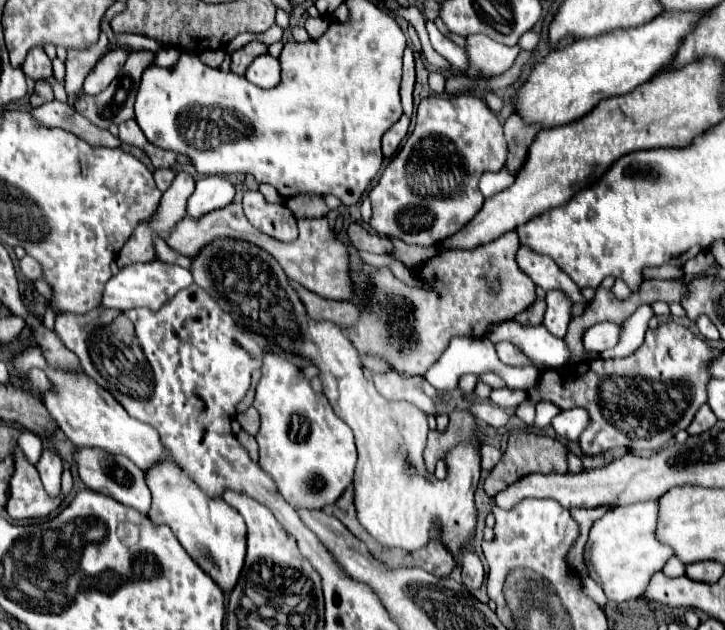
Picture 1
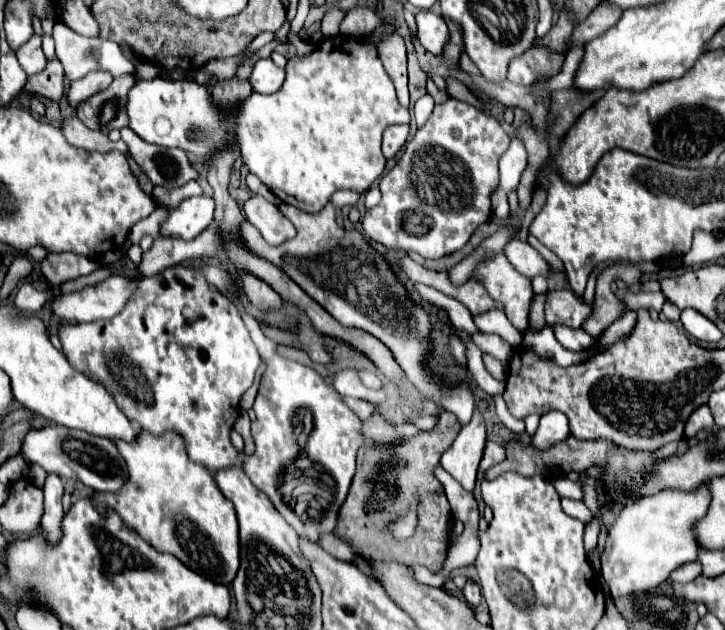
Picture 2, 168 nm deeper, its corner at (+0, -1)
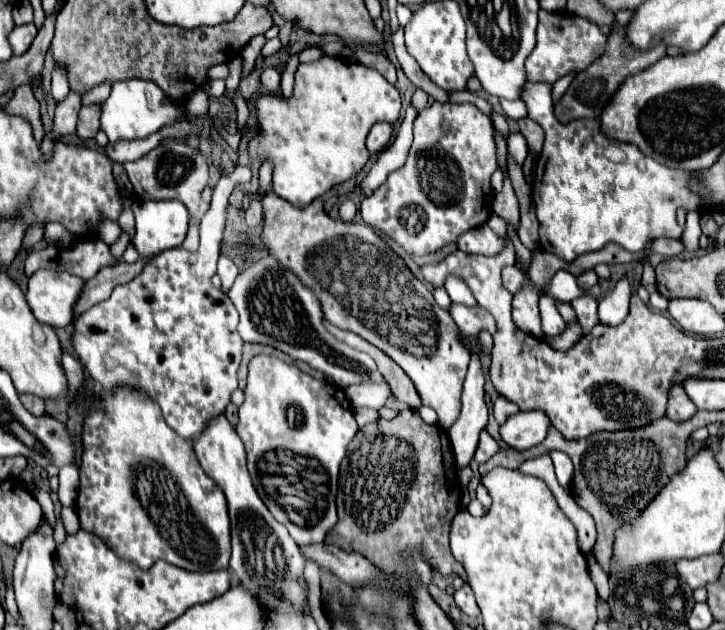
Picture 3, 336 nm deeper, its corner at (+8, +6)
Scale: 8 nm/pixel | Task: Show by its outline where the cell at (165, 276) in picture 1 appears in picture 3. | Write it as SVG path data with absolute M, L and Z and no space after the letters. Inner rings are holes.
M39 269L29 277L25 301L37 321L53 327L67 327L71 325L73 305L83 285L85 283L71 273Z

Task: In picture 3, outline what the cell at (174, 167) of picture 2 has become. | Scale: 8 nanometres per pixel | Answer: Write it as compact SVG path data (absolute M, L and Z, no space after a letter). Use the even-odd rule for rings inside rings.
M169 141L169 149L157 147L151 153L147 153L143 159L133 161L133 163L123 163L125 173L133 185L133 191L141 199L151 199L151 201L163 201L163 199L177 199L181 201L187 211L189 211L189 231L183 241L183 249L195 251L199 247L199 223L205 211L209 209L209 203L203 201L201 193L207 187L209 181L209 163L203 157L199 149L193 149L187 143L177 143Z

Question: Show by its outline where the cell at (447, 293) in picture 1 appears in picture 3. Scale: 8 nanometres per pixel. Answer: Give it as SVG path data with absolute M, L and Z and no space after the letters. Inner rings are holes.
M509 265L509 267L503 269L503 287L505 287L509 293L515 293L515 291L523 285L523 281L525 281L525 275L523 275L517 267Z

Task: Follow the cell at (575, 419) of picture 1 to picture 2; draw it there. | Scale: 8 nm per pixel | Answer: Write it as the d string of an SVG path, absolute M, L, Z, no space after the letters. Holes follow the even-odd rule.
M547 412L541 416L539 428L533 434L531 444L537 448L549 448L561 440L565 440L571 434L569 420L563 412Z

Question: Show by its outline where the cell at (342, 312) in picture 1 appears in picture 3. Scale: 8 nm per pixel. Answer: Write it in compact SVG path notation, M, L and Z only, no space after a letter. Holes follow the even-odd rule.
M327 323L327 329L331 329L331 333L335 333L335 337L339 337L339 341L347 341L347 345L351 345L351 347L355 347L355 349L359 349L359 351L369 353L369 355L375 359L375 363L377 363L381 375L389 381L391 391L393 391L393 395L395 395L399 401L407 403L411 409L419 409L419 407L421 407L421 399L419 399L419 393L417 393L413 381L405 375L405 371L403 371L389 355L385 355L385 353L379 351L375 345L367 343L365 339L361 339L361 337L355 335L355 333L341 331L341 329L337 329L337 327L333 327L333 325L329 325L329 323Z

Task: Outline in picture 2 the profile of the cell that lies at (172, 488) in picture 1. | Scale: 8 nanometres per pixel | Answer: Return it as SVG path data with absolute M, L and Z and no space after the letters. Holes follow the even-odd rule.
M141 432L135 444L119 444L119 442L115 444L119 452L123 452L123 458L127 460L131 482L127 484L127 488L115 494L95 492L93 500L95 500L97 510L103 514L107 508L113 508L115 512L119 512L123 522L129 528L137 530L153 548L161 552L169 552L177 556L185 566L195 570L197 574L213 582L229 586L239 570L239 524L237 524L237 514L235 514L231 500L227 500L221 494L211 472L187 460L183 440L179 440L179 436L175 434L151 436L149 432Z

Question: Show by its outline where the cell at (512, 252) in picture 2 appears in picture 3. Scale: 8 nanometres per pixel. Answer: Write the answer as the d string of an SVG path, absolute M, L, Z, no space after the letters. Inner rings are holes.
M489 225L475 227L475 229L463 233L463 235L457 239L457 249L465 251L465 253L495 255L495 253L499 253L499 249L503 249L503 247L505 247L503 239L499 239L499 237L489 229Z

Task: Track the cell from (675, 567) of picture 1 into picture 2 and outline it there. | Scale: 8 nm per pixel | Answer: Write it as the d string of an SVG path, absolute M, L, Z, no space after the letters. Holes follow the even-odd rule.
M689 562L689 564L679 566L675 572L671 572L669 578L671 578L673 582L691 582L691 580L695 580L699 574L701 574L699 562Z

